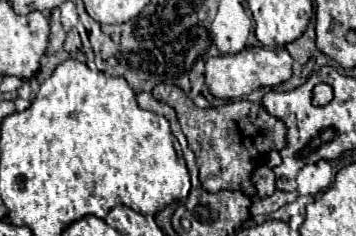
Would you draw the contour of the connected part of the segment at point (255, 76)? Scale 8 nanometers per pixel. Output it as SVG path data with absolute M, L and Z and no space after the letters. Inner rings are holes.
M246 48L232 56L208 58L206 86L216 98L240 98L264 86L278 86L292 76L292 58L286 48Z

